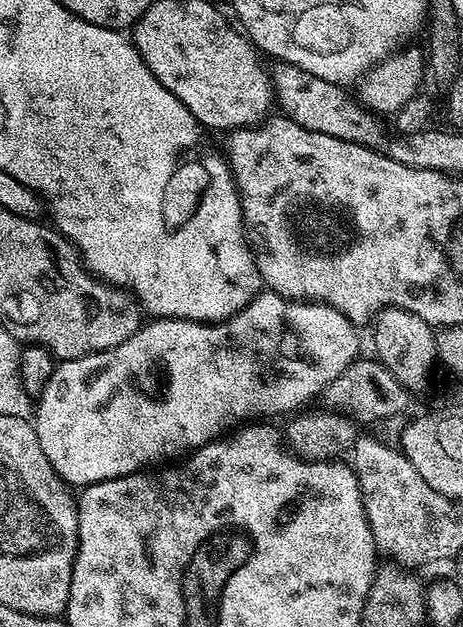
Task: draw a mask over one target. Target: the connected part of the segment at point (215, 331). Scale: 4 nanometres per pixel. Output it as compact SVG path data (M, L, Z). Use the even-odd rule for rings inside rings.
M272 291L258 292L257 296L247 303L247 307L243 307L235 316L220 323L155 319L149 324L151 325L142 324L137 332L132 333L123 343L119 343L119 347L111 347L107 351L99 351L91 355L83 355L79 359L60 362L47 379L43 391L36 398L37 418L32 418L31 424L37 433L39 447L43 449L43 455L47 457L54 471L60 475L62 481L70 486L84 487L100 481L110 481L116 477L126 477L128 473L140 473L146 467L156 466L161 463L156 463L156 461L161 461L164 457L178 456L177 458L180 458L194 449L202 449L209 441L218 440L222 434L236 426L233 425L236 421L269 419L272 413L289 413L292 409L300 410L300 405L307 404L312 397L320 398L331 382L359 357L357 354L358 330L348 324L341 313L324 303L290 301ZM289 336L297 340L297 349L289 349L281 357L281 348L288 343Z

